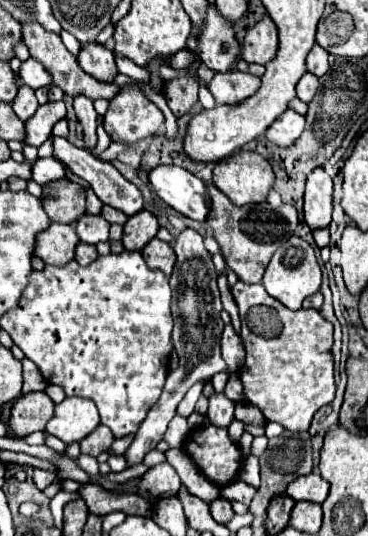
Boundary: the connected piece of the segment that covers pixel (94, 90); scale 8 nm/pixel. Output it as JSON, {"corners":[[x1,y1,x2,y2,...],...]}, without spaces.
{"corners":[[25,24,25,28,23,28,23,40,25,40,25,44,27,44,31,56,45,66,45,70,47,70,47,72,51,74,51,78,53,78,53,84,59,86,65,94,69,94,69,96,83,94,83,96,87,96,87,98,91,98,91,100,95,100,95,98,111,100,115,94,117,94,117,90,119,90,117,84,99,82,99,80,95,80,93,76,89,76,87,72,83,72,83,68,79,66,77,56,73,56,73,54,65,48,65,44,63,44,63,40,59,38,59,34,45,32,45,28,41,28,41,24]]}

